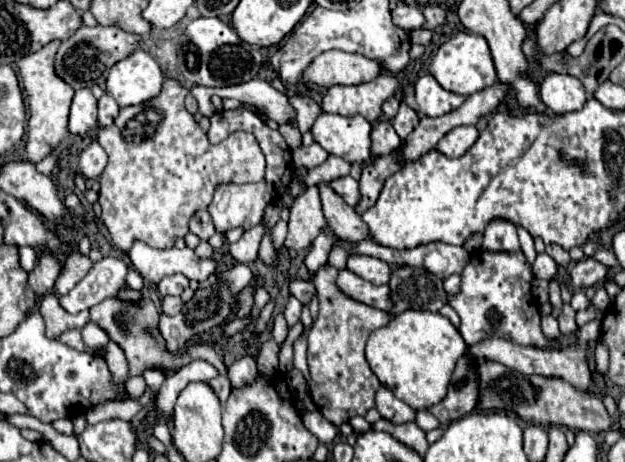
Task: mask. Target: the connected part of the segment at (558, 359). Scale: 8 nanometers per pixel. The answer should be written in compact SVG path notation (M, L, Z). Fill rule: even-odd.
M590 320L584 328L580 328L580 332L576 334L576 344L572 344L572 348L560 348L560 350L540 350L540 348L526 348L520 344L514 344L510 340L504 338L484 338L474 346L468 346L468 350L476 356L500 362L520 374L540 374L540 376L552 376L552 378L562 378L568 380L572 386L580 388L580 390L588 390L588 386L592 384L592 374L588 370L586 364L586 354L588 354L588 342L596 340L600 334L600 320Z

